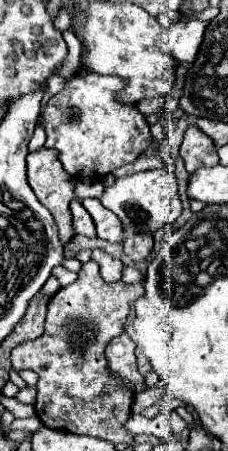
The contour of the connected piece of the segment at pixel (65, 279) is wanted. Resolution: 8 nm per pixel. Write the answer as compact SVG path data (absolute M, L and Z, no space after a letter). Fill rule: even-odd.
M61 264L53 268L53 274L59 278L59 284L61 284L61 286L69 286L69 284L71 284L71 282L77 278L77 274L75 274L75 272L65 270Z

